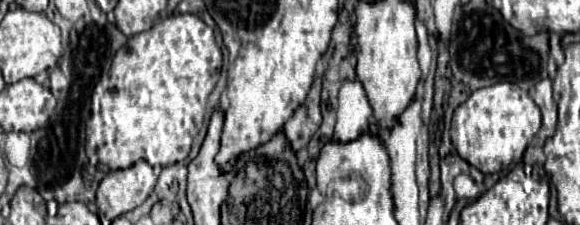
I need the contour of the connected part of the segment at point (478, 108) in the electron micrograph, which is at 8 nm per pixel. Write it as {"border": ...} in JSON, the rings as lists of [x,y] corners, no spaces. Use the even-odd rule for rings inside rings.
{"border":[[[498,82],[475,90],[467,102],[455,110],[451,140],[461,158],[479,168],[483,174],[491,174],[507,168],[513,162],[519,162],[529,140],[539,132],[539,128],[541,112],[531,100],[529,92],[521,90],[517,84]]]}

